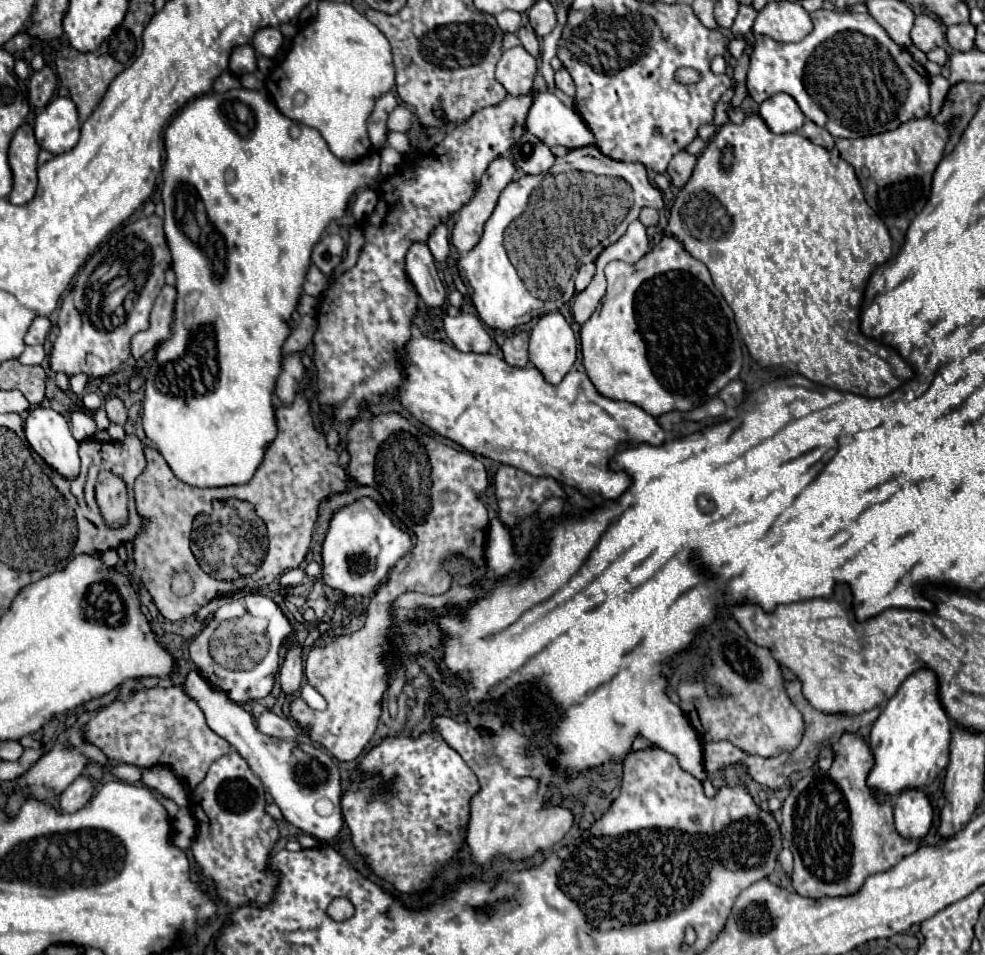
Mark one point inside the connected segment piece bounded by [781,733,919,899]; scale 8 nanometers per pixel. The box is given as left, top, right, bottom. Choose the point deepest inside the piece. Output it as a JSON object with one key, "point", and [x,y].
{"point":[840,832]}

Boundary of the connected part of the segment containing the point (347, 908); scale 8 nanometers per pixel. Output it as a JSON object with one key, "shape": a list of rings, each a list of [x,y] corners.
{"shape":[[[337,898],[330,903],[327,913],[335,921],[345,921],[354,914],[354,907],[347,898]]]}

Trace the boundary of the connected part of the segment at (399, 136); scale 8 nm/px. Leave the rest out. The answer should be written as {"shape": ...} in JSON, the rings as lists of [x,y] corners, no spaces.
{"shape":[[[389,133],[387,141],[389,141],[389,147],[393,147],[399,153],[407,153],[407,151],[413,149],[411,147],[411,139],[405,133]]]}

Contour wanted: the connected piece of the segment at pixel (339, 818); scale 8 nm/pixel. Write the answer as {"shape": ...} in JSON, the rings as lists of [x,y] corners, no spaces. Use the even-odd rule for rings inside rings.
{"shape":[[[189,671],[185,679],[185,691],[191,699],[199,703],[203,709],[209,727],[221,735],[237,753],[249,763],[251,771],[263,781],[267,791],[271,793],[273,801],[279,805],[283,817],[293,827],[305,831],[307,835],[327,843],[327,845],[339,845],[341,843],[341,829],[343,829],[343,815],[341,815],[341,779],[339,769],[333,763],[333,759],[321,751],[315,745],[299,745],[291,741],[281,741],[269,735],[263,735],[255,729],[253,717],[233,701],[227,701],[223,693],[217,689],[211,689],[203,677],[199,677],[199,671]],[[301,749],[307,755],[307,763],[303,763],[297,757],[297,751]]]}

